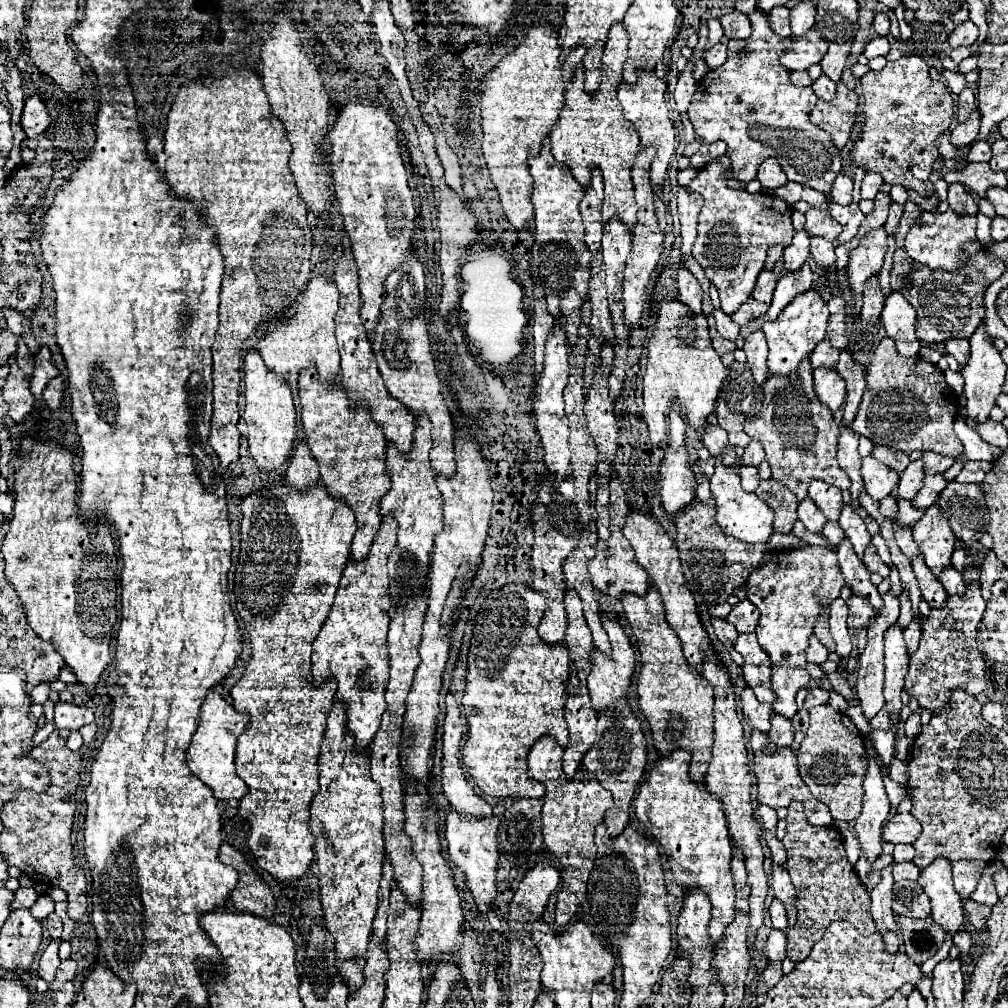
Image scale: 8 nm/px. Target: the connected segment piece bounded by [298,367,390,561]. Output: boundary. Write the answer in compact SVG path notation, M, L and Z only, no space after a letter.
M314 367L304 369L300 373L298 385L302 407L300 417L310 453L314 455L320 467L320 483L332 497L344 501L354 511L358 529L352 541L352 559L364 561L380 529L382 521L382 517L378 515L380 499L390 489L390 477L384 465L386 439L382 435L382 429L378 429L378 425L372 421L368 409L362 409L362 405L352 409L344 389L340 385L332 385L330 389L322 385L316 379Z

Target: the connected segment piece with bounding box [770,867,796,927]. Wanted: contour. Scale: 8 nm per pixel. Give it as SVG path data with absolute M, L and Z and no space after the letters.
M772 867L770 887L774 895L784 903L786 913L788 913L788 927L792 927L796 923L796 889L784 867Z

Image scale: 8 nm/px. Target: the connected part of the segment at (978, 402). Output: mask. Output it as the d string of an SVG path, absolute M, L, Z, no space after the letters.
M984 325L976 329L976 333L970 337L970 359L962 367L962 377L964 377L964 395L966 395L966 425L972 429L978 429L982 421L988 419L990 409L996 405L996 395L1002 391L1006 375L1006 363L1002 361L998 349L992 345L992 337L986 335Z

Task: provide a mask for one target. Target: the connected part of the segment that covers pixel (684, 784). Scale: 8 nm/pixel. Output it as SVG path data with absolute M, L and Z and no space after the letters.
M676 749L670 757L660 759L652 769L646 783L636 797L636 817L646 827L670 859L670 871L676 883L690 891L702 889L712 903L712 919L708 923L708 935L714 949L722 939L724 929L734 919L734 877L730 873L732 843L726 829L726 819L720 801L704 789L702 783L694 783L688 777L690 751Z

